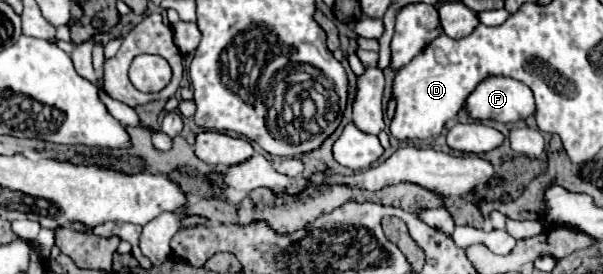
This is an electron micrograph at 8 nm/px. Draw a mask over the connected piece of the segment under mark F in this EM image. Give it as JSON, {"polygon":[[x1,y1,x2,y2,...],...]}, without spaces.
{"polygon":[[485,78,463,104,473,120,517,122,535,112,531,90,513,78]]}

